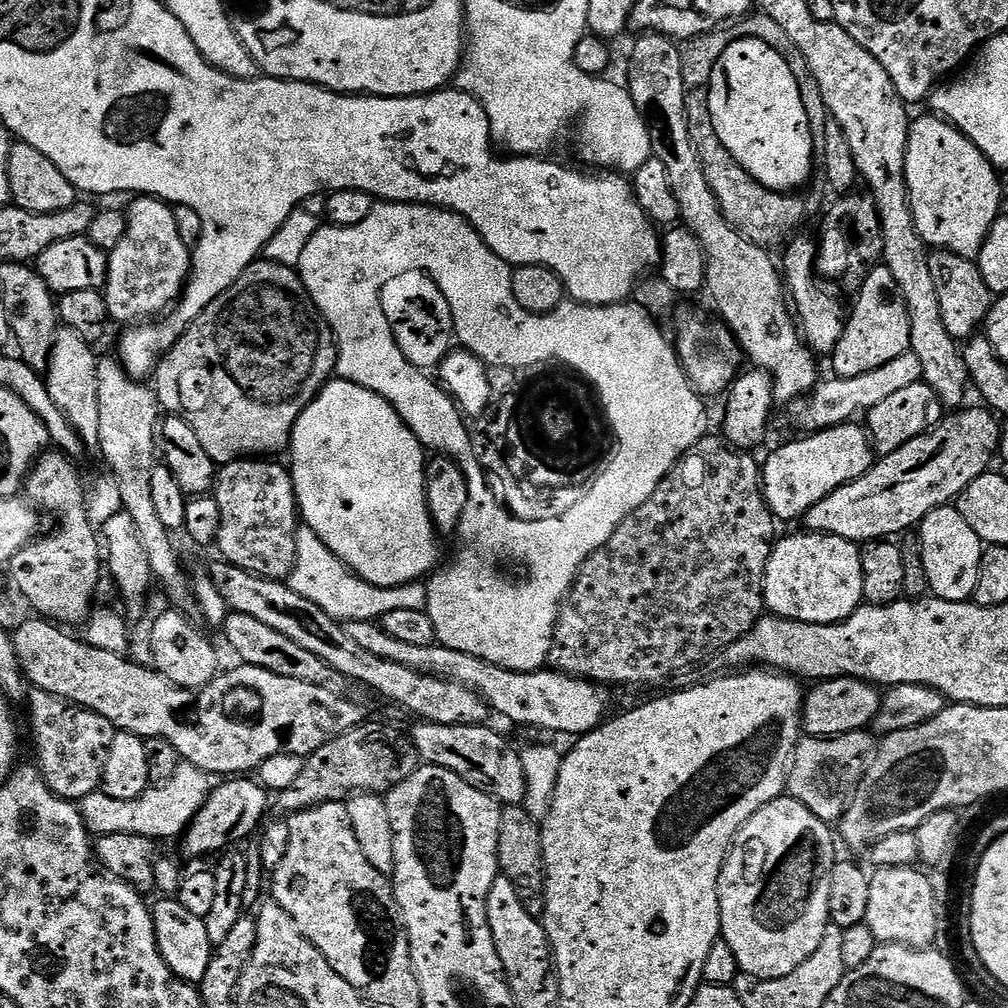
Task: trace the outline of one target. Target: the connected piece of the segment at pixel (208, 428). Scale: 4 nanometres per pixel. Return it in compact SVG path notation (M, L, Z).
M257 258L244 271L242 278L238 278L238 282L234 282L234 286L230 286L230 290L226 290L221 296L214 298L214 302L210 302L210 306L206 306L206 310L202 310L202 314L198 314L198 318L194 318L194 322L188 324L188 329L178 337L176 345L169 352L164 353L154 373L154 381L156 380L154 391L161 409L165 413L181 416L190 426L190 430L194 430L194 434L198 434L198 442L202 442L206 454L210 454L210 458L215 464L223 466L245 458L272 458L277 455L275 452L280 452L283 448L285 451L291 445L292 431L298 418L308 409L310 402L316 399L325 384L333 379L335 370L336 336L332 333L332 327L325 322L324 316L317 310L315 302L310 298L299 271L295 267L280 265L278 262L265 258Z

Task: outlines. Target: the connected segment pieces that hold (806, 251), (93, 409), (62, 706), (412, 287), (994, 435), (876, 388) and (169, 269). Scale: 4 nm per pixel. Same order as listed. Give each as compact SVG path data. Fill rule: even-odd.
M799 236L789 239L783 249L785 252L782 276L786 281L787 295L794 305L795 319L802 325L802 335L808 347L813 353L828 354L835 348L844 332L846 304L840 301L841 289L835 283L821 278L816 271L817 241L813 237L811 240L808 236Z
M61 327L54 338L54 350L50 354L46 381L50 398L55 406L66 416L77 434L89 449L99 449L98 438L98 355L93 345L78 330Z
M33 691L29 695L29 702L32 732L38 736L36 760L44 781L52 792L64 800L78 802L97 791L116 733L110 720L69 704L67 700L58 699L49 692Z
M403 271L402 274L391 276L383 284L380 305L409 367L423 372L430 371L430 368L437 369L452 350L455 337L450 304L437 283L425 272Z
M965 407L955 414L945 415L943 421L930 431L906 442L906 446L880 456L872 469L862 474L862 478L838 486L838 490L826 494L822 502L810 506L802 518L803 527L810 532L823 532L826 536L837 536L853 542L887 540L915 529L926 518L926 514L935 508L951 505L962 494L962 490L974 482L974 478L993 467L992 459L997 459L1000 450L1001 421L987 407L979 407Z
M912 351L903 352L894 362L886 362L886 366L878 366L878 370L870 370L866 374L858 374L854 378L833 375L832 380L821 379L806 399L797 401L791 410L804 430L833 428L839 424L847 424L856 415L867 413L869 408L878 406L886 398L892 397L897 390L905 386L914 386L923 381L922 366L918 363L918 354Z
M141 195L133 200L136 201L126 208L126 234L122 234L122 242L118 242L118 246L114 246L114 250L108 253L108 277L102 289L109 317L123 326L136 326L163 317L183 296L184 286L192 271L192 252L178 234L172 208L165 201L151 196Z

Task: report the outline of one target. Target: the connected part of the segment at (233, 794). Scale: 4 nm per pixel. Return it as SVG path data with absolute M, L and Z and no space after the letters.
M252 778L225 779L213 787L202 810L198 810L192 823L185 829L182 837L185 854L208 856L211 852L223 853L229 847L227 844L231 840L240 840L243 836L250 835L252 831L255 833L261 827L262 821L265 819L265 817L263 818L264 811L267 808L270 808L270 793L263 784Z

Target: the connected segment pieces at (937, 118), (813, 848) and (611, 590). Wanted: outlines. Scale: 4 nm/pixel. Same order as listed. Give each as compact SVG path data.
M939 114L911 121L906 146L906 186L912 221L932 250L979 257L990 226L1001 215L998 169L965 132Z
M785 794L780 799L762 806L740 828L724 869L720 872L718 898L720 899L720 935L734 950L741 973L753 980L786 978L786 974L798 970L826 934L830 910L830 870L834 870L838 853L834 832L824 821L819 820L802 802Z
M705 434L697 444L690 446L690 450L686 450L680 461L666 474L666 478L658 482L654 494L650 494L650 498L646 498L646 502L638 506L634 514L627 516L622 526L614 530L614 534L610 534L610 542L606 542L606 546L590 554L590 558L586 558L586 562L580 567L568 596L560 605L560 613L554 626L552 645L548 651L548 664L555 671L564 672L568 676L577 676L582 680L592 680L595 684L605 686L660 684L663 680L668 680L671 676L676 676L679 672L710 659L715 652L716 655L723 653L724 649L729 648L742 634L749 632L759 622L760 617L765 615L764 571L766 562L770 562L772 546L778 536L776 533L778 521L764 497L762 464L759 459L756 461L752 457L751 451L734 448L719 435L716 435L717 437L712 435Z

